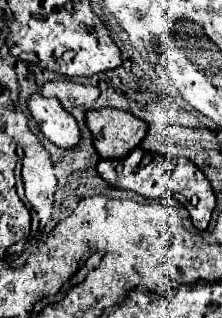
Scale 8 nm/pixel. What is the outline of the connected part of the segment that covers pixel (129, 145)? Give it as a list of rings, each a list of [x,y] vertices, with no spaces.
[[[121,109],[87,111],[87,127],[103,159],[123,159],[139,147],[147,131],[145,121]]]

